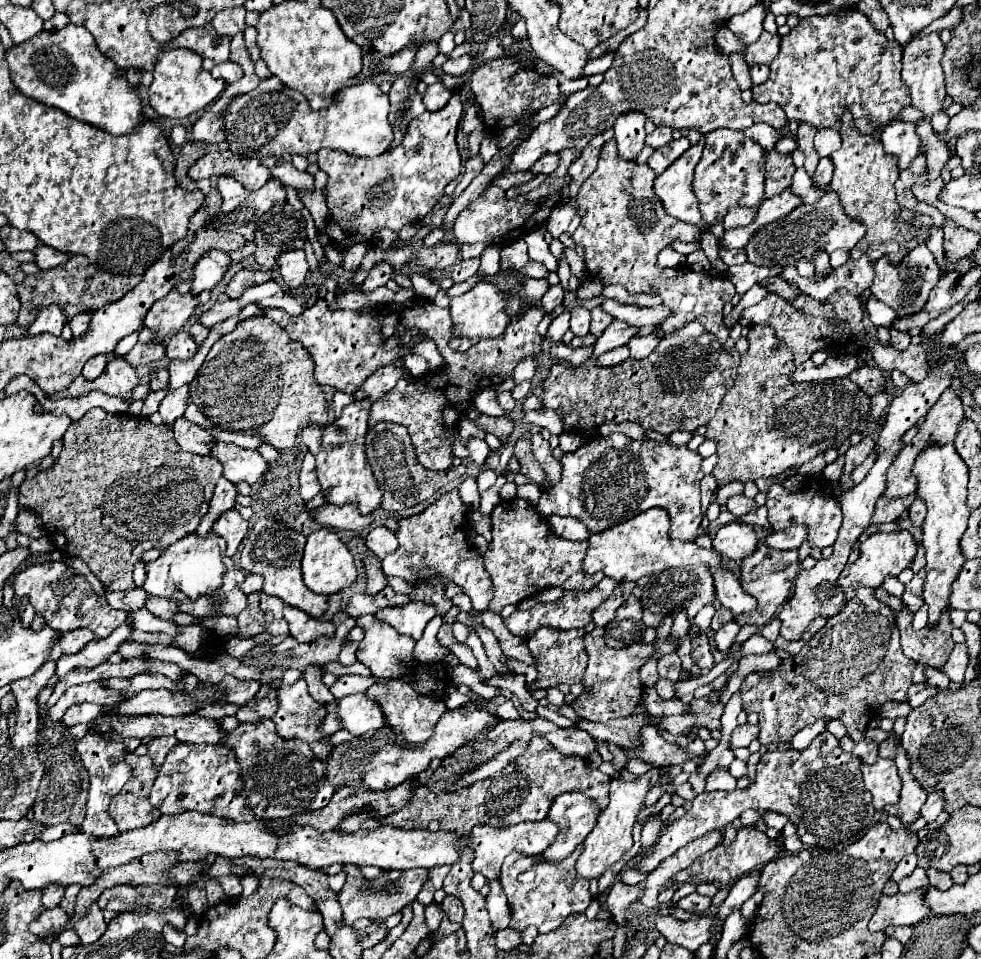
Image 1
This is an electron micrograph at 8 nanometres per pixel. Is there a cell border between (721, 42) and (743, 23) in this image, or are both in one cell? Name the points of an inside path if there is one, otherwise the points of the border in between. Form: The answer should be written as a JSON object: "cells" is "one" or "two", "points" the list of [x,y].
{"cells":"two","points":[[726,25],[740,40],[744,41],[747,47]]}

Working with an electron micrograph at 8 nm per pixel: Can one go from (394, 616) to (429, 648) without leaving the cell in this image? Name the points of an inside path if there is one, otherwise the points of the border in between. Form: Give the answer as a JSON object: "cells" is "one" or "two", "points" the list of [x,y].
{"cells":"two","points":[[415,641],[420,640],[430,620],[437,615]]}

